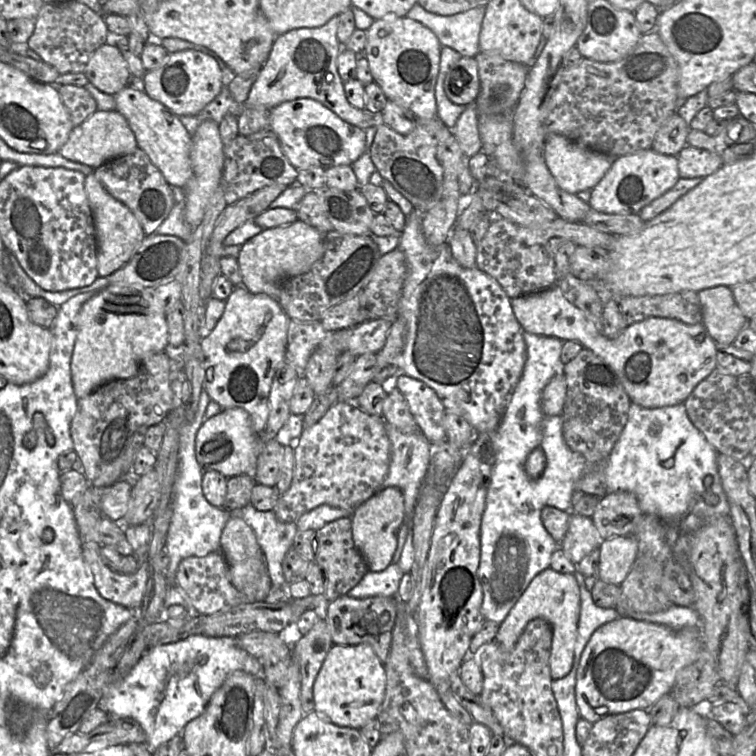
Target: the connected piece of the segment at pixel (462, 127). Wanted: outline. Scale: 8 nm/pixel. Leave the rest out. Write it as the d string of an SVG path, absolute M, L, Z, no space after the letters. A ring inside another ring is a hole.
M475 104L467 105L455 126L450 129L466 157L470 158L481 151L482 145L478 133L477 108Z

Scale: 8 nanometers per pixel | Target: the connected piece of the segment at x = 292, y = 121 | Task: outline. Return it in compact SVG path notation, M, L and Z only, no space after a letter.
M297 98L273 107L270 110L270 128L277 135L283 153L297 170L352 165L366 152L365 130L348 124L311 98Z

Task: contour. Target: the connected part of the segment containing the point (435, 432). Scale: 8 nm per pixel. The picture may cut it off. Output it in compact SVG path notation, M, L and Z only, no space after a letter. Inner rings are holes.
M400 373L396 388L404 395L418 429L434 445L447 438L444 428L446 409L436 392L424 382Z

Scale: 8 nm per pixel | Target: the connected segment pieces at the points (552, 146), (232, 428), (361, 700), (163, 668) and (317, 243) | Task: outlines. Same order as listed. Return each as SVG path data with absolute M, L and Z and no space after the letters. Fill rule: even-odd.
M549 134L546 138L544 159L547 167L558 186L562 190L571 194L578 194L583 190L592 190L610 169L615 158L617 157L612 157L610 155L592 150L559 134Z
M242 408L224 409L206 420L196 435L195 454L203 471L218 471L227 478L242 474L253 474L261 454L266 436L258 435L252 426L251 417Z
M334 644L314 682L314 710L326 714L337 726L361 729L376 719L385 691L385 667L370 645Z
M192 635L179 642L158 645L148 649L134 668L122 679L110 682L98 703L98 708L111 717L135 720L145 732L145 743L155 750L163 743L181 734L185 726L205 710L214 692L234 671L243 670L250 655L242 649L236 637L207 637Z
M299 219L288 225L262 230L242 246L237 258L242 276L242 287L252 294L267 294L278 300L281 285L286 280L308 272L322 258L324 235Z

